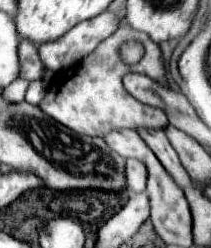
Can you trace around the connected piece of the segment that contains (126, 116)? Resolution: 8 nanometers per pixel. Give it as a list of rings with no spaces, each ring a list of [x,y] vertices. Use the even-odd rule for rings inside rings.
[[[122,25],[116,33],[112,33],[108,39],[104,39],[90,57],[106,57],[106,63],[100,59],[84,59],[82,63],[64,69],[54,75],[46,97],[40,103],[40,109],[48,113],[52,119],[60,121],[68,129],[84,135],[96,135],[104,137],[112,129],[122,129],[122,127],[168,127],[168,119],[164,117],[162,109],[144,105],[136,101],[122,85],[122,75],[126,73],[144,73],[160,83],[166,85],[164,81],[164,65],[162,65],[162,55],[160,47],[144,33],[130,29],[128,25]],[[124,41],[138,41],[144,45],[144,57],[136,65],[126,65],[120,57],[120,45]]]

